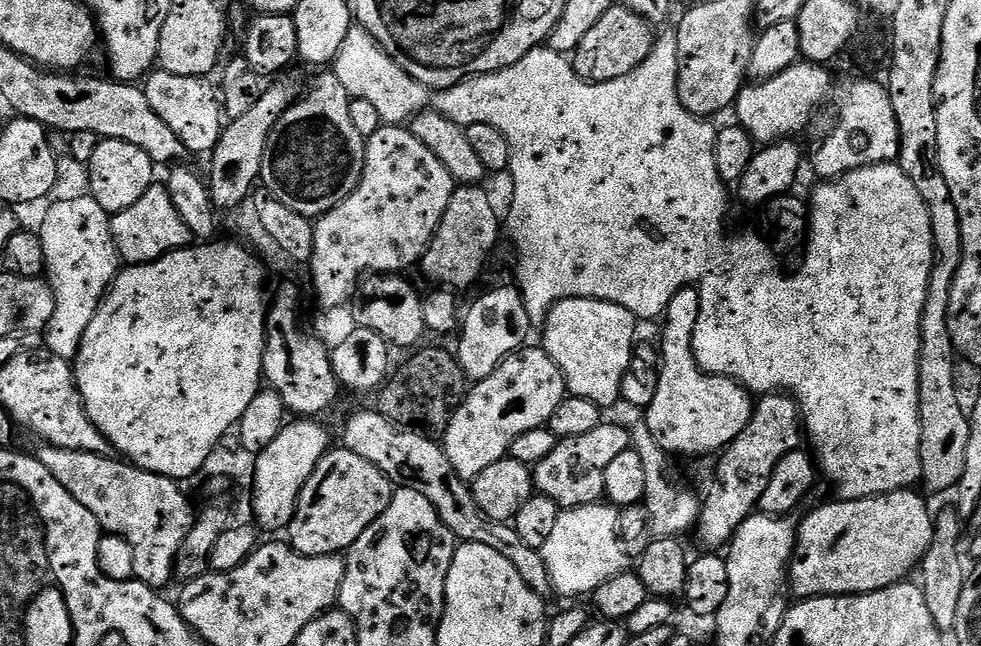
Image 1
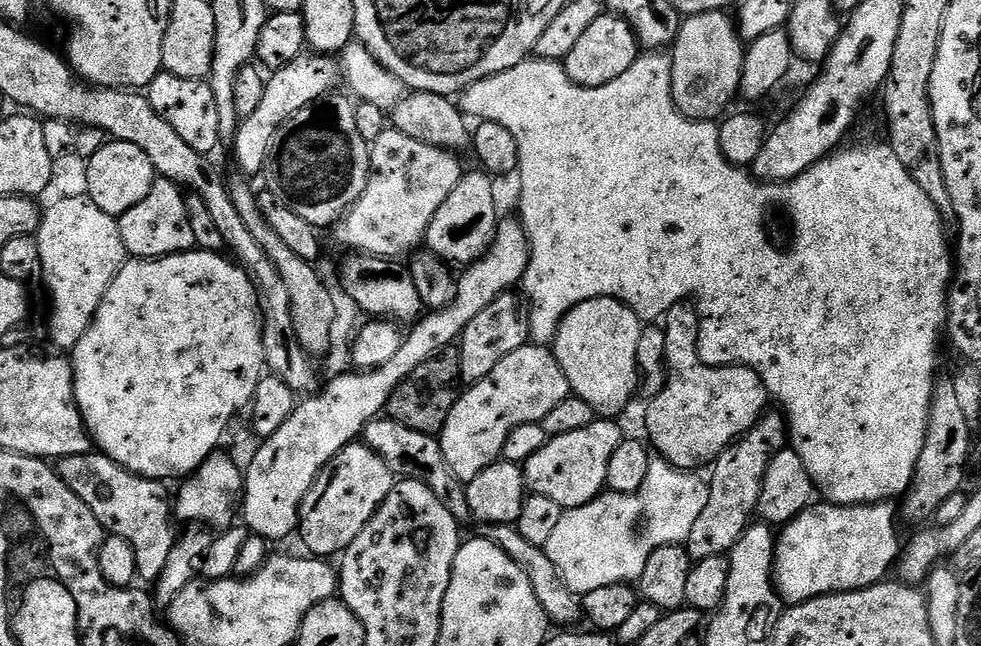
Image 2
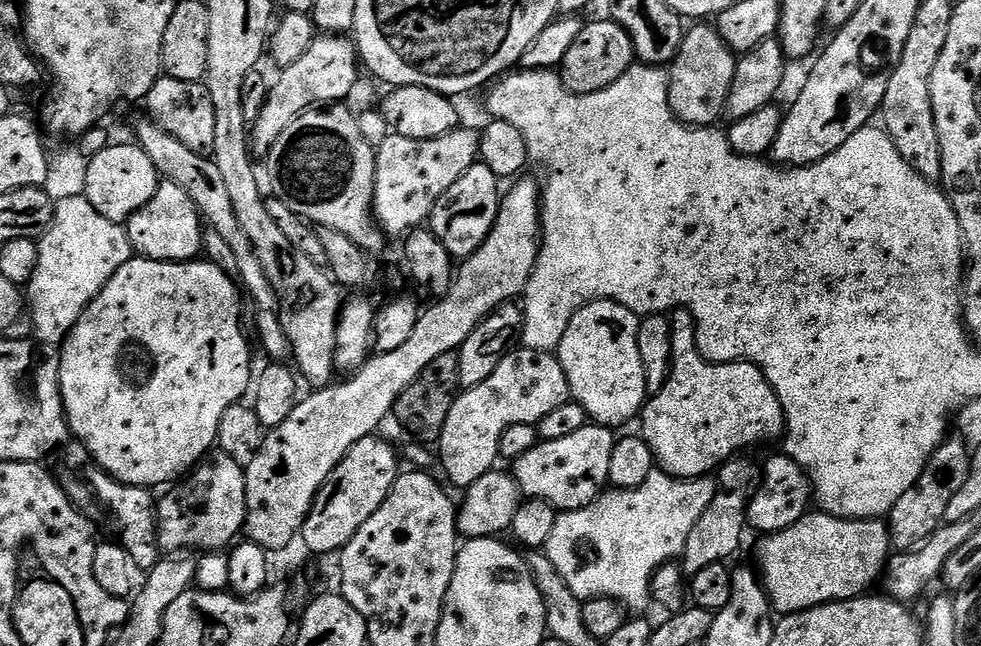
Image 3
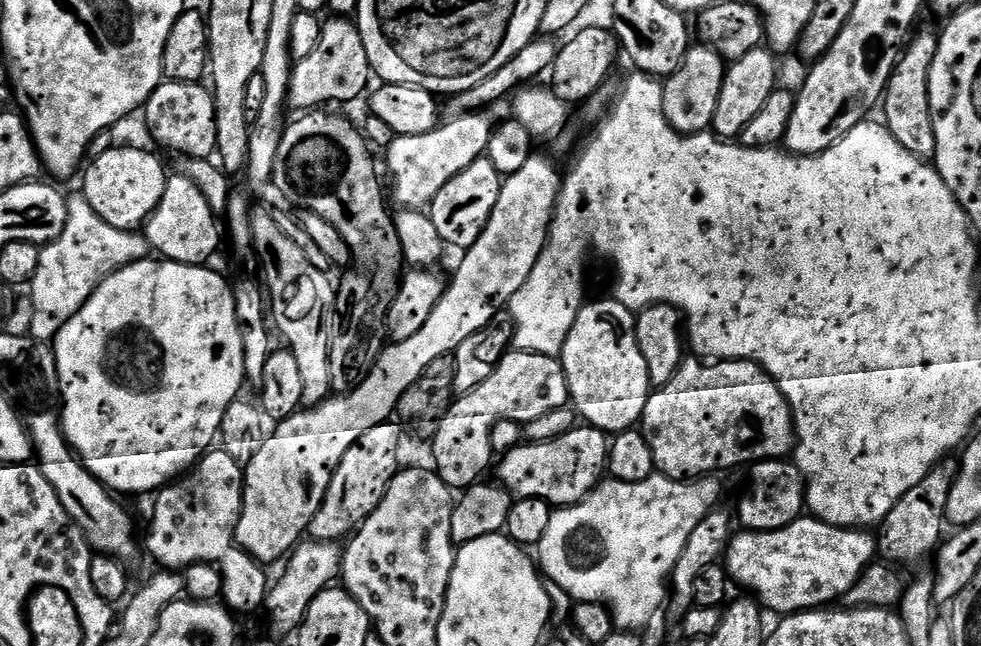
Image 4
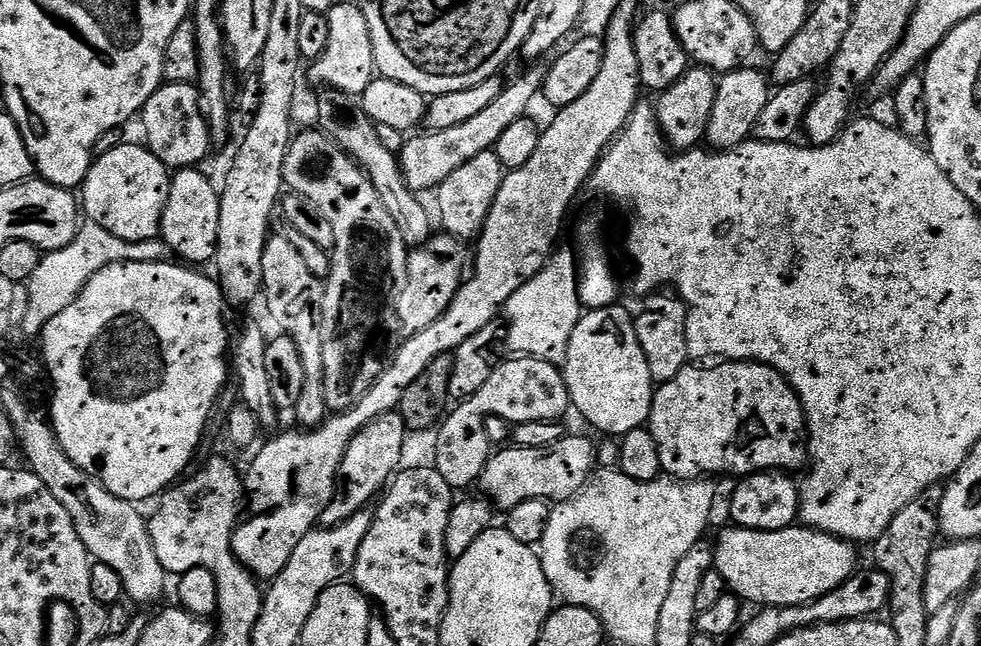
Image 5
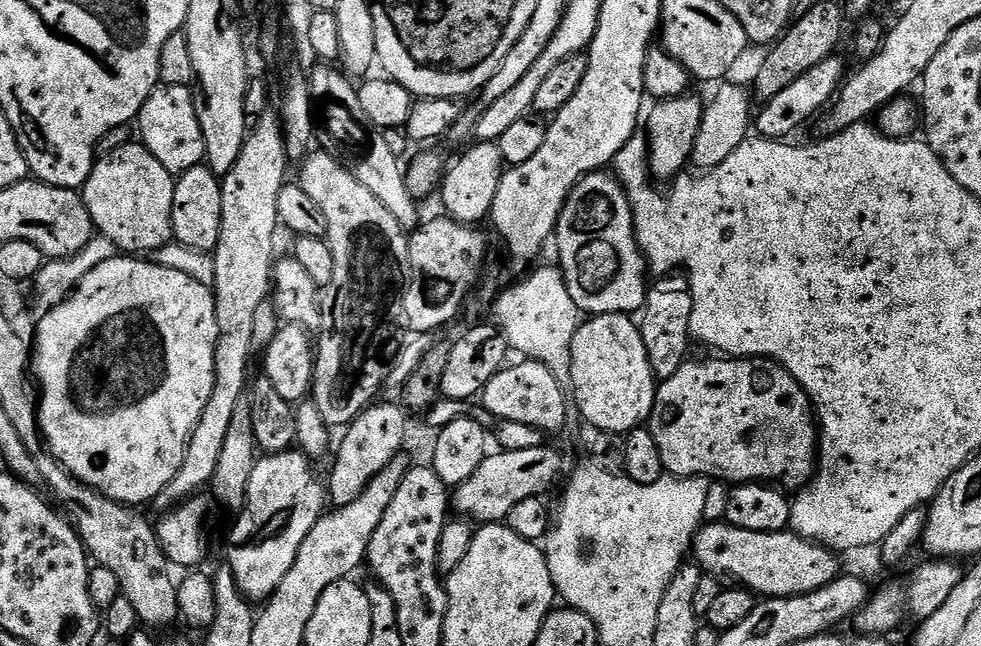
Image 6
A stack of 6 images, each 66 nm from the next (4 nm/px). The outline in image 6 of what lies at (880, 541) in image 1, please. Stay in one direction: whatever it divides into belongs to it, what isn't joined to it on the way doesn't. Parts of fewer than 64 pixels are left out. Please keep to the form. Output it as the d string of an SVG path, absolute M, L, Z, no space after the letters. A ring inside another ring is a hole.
M708 522L696 533L694 541L695 563L705 573L733 576L736 579L733 581L739 582L760 598L801 596L826 586L841 575L842 568L836 559L838 556L833 549L811 540L803 540L791 530L755 532L736 528L727 522Z

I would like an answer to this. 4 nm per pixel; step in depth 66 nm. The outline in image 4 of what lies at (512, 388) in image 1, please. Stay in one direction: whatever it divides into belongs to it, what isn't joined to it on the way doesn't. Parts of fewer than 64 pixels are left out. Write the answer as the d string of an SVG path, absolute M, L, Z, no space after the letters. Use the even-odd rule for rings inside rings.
M509 350L482 386L453 399L442 426L438 426L438 434L430 442L431 463L449 488L470 488L483 477L492 457L494 460L491 431L496 422L512 419L525 425L541 414L565 407L569 400L564 366L557 357Z

